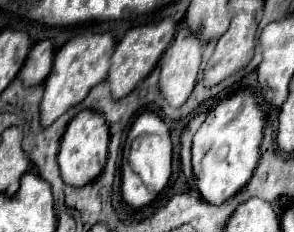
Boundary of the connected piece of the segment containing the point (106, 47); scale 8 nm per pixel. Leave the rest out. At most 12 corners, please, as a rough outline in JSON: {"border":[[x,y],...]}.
{"border":[[82,33],[54,57],[40,103],[52,125],[108,75],[110,33]]}

